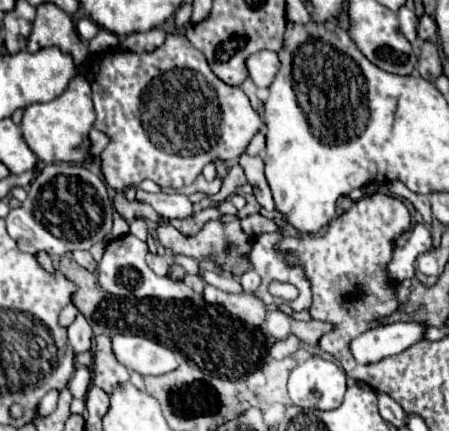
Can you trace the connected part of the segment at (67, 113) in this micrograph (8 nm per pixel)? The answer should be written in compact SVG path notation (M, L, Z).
M76 74L70 80L68 88L52 102L36 102L36 104L26 106L20 130L24 134L28 148L44 164L86 162L86 150L76 150L76 148L86 146L88 132L94 124L94 118L96 118L96 114L94 114L94 106L92 106L90 86L84 76Z

